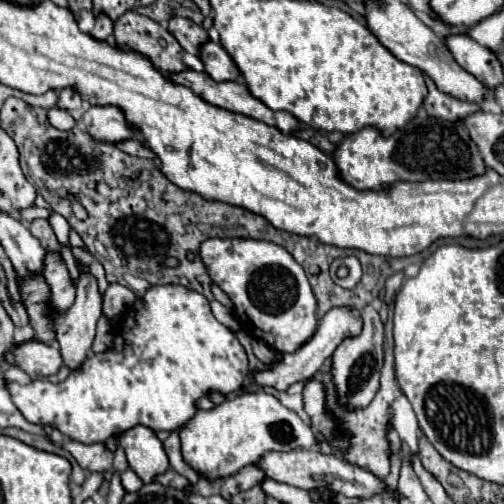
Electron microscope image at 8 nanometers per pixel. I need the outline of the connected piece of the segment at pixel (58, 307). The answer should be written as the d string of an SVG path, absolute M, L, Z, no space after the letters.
M56 251L46 253L42 277L46 277L46 283L50 285L50 305L54 305L54 313L62 315L74 303L76 285L70 277L68 267L62 261L60 253L56 253Z

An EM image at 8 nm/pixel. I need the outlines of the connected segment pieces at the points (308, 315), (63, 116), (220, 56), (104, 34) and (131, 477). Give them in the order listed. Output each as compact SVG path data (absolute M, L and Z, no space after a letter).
M210 237L200 245L200 259L210 279L232 299L240 327L266 341L274 351L296 353L318 329L318 303L304 269L280 245L258 239Z
M52 107L52 109L48 111L48 119L50 119L50 123L52 123L56 129L60 129L60 131L66 131L66 127L74 127L74 125L76 125L76 121L70 117L70 113L68 113L68 111L62 111L62 109L58 109L58 107Z
M208 41L200 47L200 59L206 67L206 73L214 81L236 81L240 77L240 69L232 61L232 57L224 51L220 43Z
M102 13L102 15L98 15L96 25L94 25L94 29L90 31L90 35L92 35L92 37L96 37L96 39L108 39L108 37L112 35L112 27L114 27L112 19L110 19L110 17L106 17L106 15Z
M126 469L126 471L120 475L120 479L122 479L122 485L124 485L126 491L138 491L138 489L142 487L140 477L138 477L132 469Z

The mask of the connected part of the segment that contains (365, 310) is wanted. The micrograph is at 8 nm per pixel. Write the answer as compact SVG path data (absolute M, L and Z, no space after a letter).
M364 305L362 309L358 309L358 315L362 317L362 331L354 337L346 337L346 341L342 341L342 345L334 351L332 361L332 375L336 381L340 403L348 407L366 407L372 401L378 391L378 377L384 359L384 323L380 319L380 313L372 305Z

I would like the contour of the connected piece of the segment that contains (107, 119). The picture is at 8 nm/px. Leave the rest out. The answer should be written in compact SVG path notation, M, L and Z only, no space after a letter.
M90 107L80 119L90 133L90 137L98 141L110 141L118 143L124 139L130 139L134 131L126 125L124 113L118 107Z

